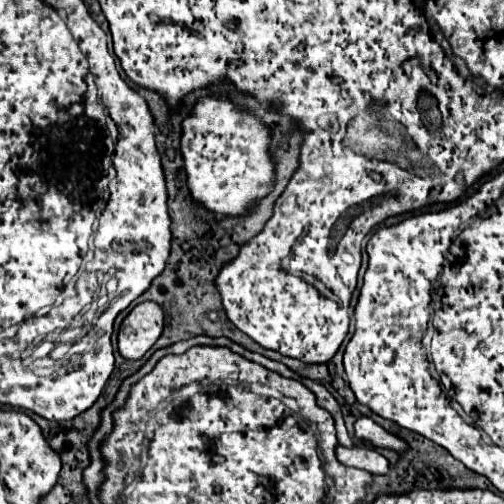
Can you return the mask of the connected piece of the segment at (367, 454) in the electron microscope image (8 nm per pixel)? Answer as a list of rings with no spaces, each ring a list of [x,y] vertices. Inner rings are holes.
[[[337,446],[335,448],[335,456],[341,464],[345,466],[353,466],[353,468],[361,468],[367,470],[371,474],[387,474],[389,472],[389,462],[385,456],[381,456],[379,452],[367,448],[367,446],[353,446],[353,448],[345,448],[345,446]]]

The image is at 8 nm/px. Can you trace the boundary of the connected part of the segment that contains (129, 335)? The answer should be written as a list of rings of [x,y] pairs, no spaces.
[[[143,302],[123,320],[119,332],[119,352],[127,360],[139,360],[159,340],[165,312],[155,302]]]

